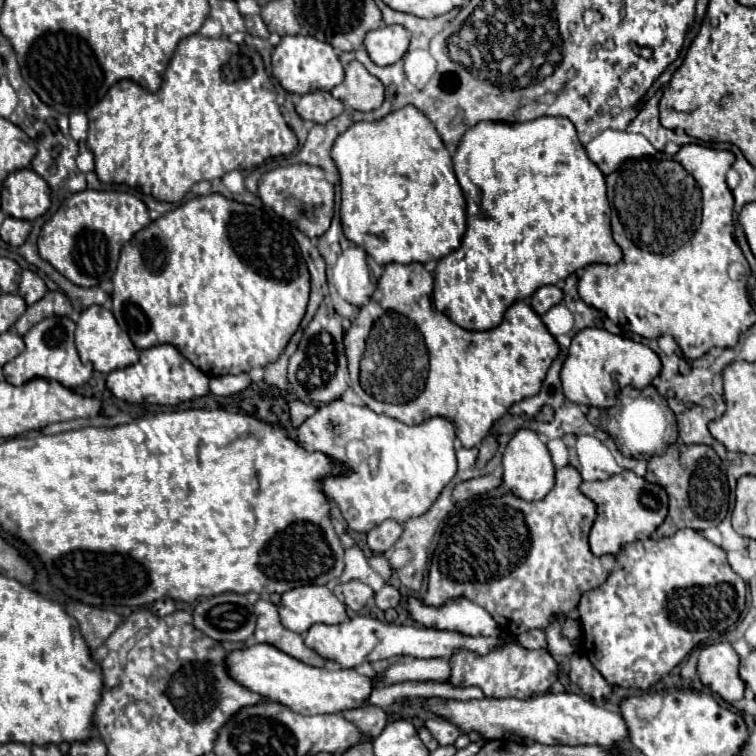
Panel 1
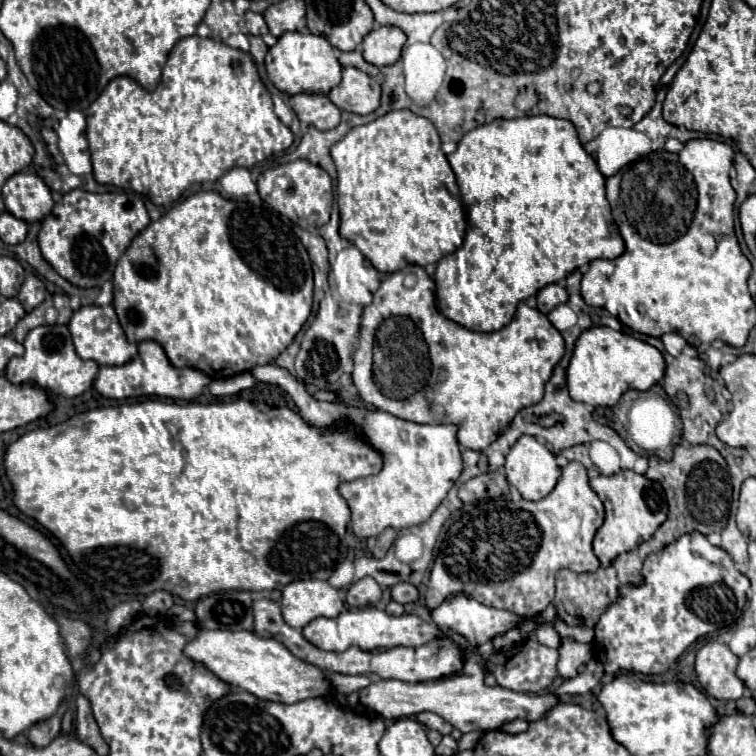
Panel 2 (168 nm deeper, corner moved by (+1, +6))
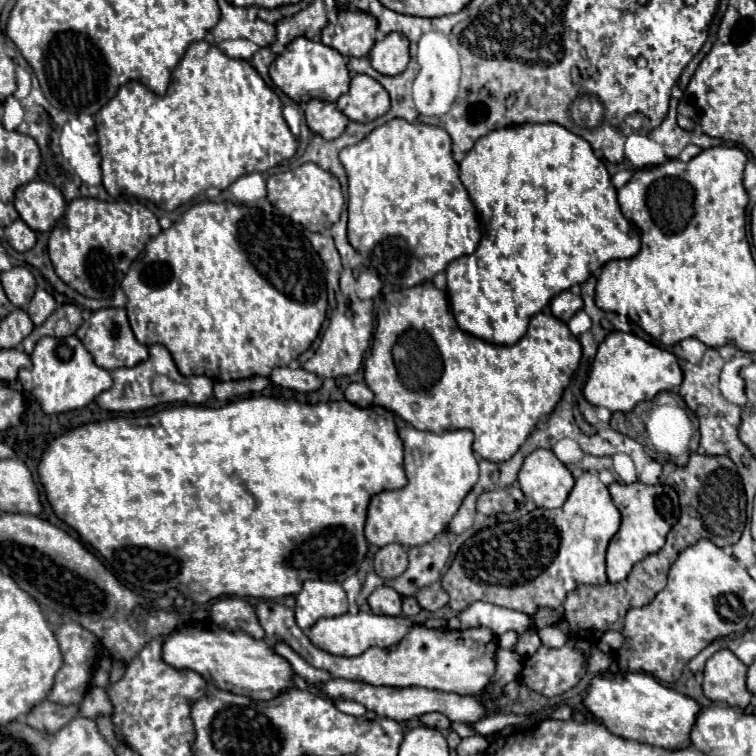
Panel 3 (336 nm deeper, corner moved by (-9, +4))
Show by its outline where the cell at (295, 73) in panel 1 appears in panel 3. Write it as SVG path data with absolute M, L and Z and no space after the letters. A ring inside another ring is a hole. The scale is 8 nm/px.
M306 37L294 39L282 55L270 65L270 77L278 89L282 89L292 101L306 103L308 99L320 99L328 103L336 103L340 95L348 91L350 73L346 59L332 47L322 45L320 41L312 41Z

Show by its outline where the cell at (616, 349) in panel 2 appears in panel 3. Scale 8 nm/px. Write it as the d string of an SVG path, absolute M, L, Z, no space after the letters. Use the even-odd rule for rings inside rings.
M610 333L598 347L598 353L592 363L588 383L584 387L584 397L594 407L606 407L612 413L628 413L640 401L652 399L660 391L676 389L682 383L682 369L676 355L656 345L646 343L644 339L632 333Z

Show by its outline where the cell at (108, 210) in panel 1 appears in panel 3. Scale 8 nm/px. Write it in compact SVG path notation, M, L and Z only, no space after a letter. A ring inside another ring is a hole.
M78 197L74 199L66 213L58 219L56 227L50 233L50 241L48 241L48 253L52 247L52 265L56 275L60 275L60 279L64 279L64 283L68 283L68 287L72 287L74 291L78 291L84 297L90 299L110 299L114 295L114 291L120 287L128 267L132 265L132 261L140 255L140 251L144 249L144 245L156 237L160 233L160 225L156 215L142 203L134 201L98 201L92 197Z

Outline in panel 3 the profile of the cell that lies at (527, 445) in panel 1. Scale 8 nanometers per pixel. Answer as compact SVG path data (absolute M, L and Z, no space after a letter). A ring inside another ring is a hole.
M536 449L524 459L518 485L536 507L556 509L568 499L574 477L550 449Z

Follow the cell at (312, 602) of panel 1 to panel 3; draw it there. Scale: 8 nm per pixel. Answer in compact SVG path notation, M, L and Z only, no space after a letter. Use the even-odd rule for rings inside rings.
M304 581L302 591L296 595L296 623L302 631L308 631L322 617L338 617L348 613L346 591L336 581Z

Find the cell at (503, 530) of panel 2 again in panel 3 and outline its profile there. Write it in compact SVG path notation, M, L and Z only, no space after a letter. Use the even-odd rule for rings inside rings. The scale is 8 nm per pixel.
M582 473L576 479L574 489L570 491L566 503L558 509L534 509L524 517L510 523L496 523L494 527L478 531L472 539L468 539L450 569L442 577L442 587L450 595L450 607L460 613L464 607L474 601L488 601L506 609L522 611L532 615L538 607L556 609L564 603L566 595L580 585L604 585L606 579L606 547L608 541L616 535L620 527L620 511L616 509L608 487L598 479L598 473Z

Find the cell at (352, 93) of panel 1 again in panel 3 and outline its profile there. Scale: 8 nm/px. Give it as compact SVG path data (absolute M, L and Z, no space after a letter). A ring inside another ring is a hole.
M354 75L350 91L336 101L336 107L350 121L370 123L390 109L390 97L384 91L384 87L372 77Z

